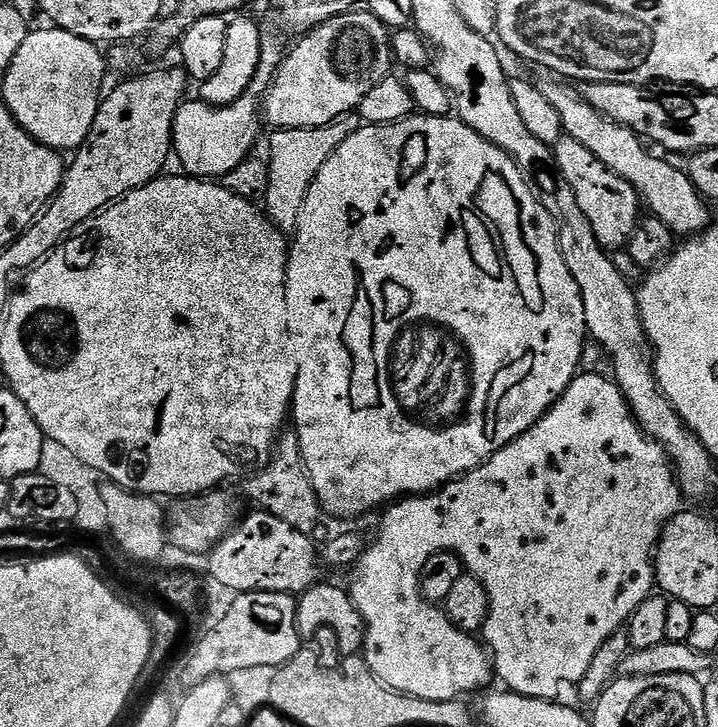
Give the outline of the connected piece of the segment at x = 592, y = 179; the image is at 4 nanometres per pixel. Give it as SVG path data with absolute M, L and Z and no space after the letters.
M561 136L554 151L558 166L562 170L562 178L570 182L578 198L578 206L582 206L582 214L586 214L600 245L605 250L623 249L642 216L642 201L634 186L614 174L614 170L594 158L594 154L590 154L590 150L582 146L582 142L574 142L574 138Z

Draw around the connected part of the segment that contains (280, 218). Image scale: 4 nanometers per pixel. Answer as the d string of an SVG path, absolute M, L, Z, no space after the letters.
M355 111L339 116L326 127L275 129L271 133L270 158L268 157L270 182L267 183L264 208L272 224L285 236L295 233L302 206L305 204L306 194L309 193L309 188L326 159L330 158L330 154L350 134L356 133L363 127L363 124L359 113Z

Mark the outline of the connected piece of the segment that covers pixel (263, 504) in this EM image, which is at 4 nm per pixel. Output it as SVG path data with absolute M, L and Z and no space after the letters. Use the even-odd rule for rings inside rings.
M285 431L278 439L273 451L273 458L262 469L259 469L244 486L244 492L250 496L263 511L282 518L299 533L313 535L318 526L322 509L317 492L309 480L301 457L298 438L293 431ZM288 432L288 433L287 433Z

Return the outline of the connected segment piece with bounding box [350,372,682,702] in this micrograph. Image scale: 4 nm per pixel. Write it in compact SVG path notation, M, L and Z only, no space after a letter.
M584 372L570 382L568 389L558 398L556 405L550 409L529 430L523 432L514 442L510 442L502 450L495 452L490 459L456 477L449 484L437 488L435 492L401 498L385 507L380 520L380 529L376 532L376 545L365 547L364 553L354 565L356 577L352 580L350 595L354 606L364 619L364 646L362 655L375 676L388 688L395 692L405 692L414 698L426 698L434 702L455 700L467 697L467 692L476 692L479 688L487 689L492 680L492 664L484 653L482 645L476 641L475 635L462 632L458 626L450 622L443 607L430 604L420 593L420 571L426 566L427 560L440 552L455 552L463 562L469 575L481 581L488 598L487 618L484 620L482 637L484 636L492 650L497 674L502 678L507 689L520 693L524 697L534 697L539 700L551 700L558 696L564 684L579 683L590 668L591 659L598 654L608 637L621 631L627 625L628 619L642 606L647 596L653 595L656 584L656 569L654 553L660 543L660 534L665 526L682 511L682 493L680 483L676 480L676 469L668 459L666 450L657 440L645 436L640 423L634 418L627 398L616 385L615 379L607 375L600 376L596 372Z

